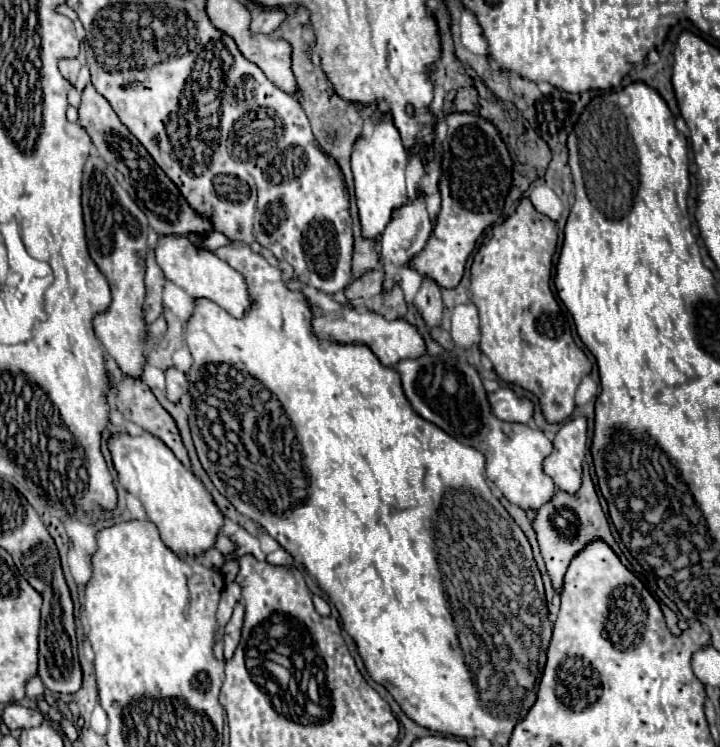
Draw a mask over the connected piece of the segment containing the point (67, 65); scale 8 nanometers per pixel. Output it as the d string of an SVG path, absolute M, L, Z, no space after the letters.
M61 58L61 60L59 60L59 70L61 70L61 74L63 74L71 84L77 82L79 68L81 68L79 58Z

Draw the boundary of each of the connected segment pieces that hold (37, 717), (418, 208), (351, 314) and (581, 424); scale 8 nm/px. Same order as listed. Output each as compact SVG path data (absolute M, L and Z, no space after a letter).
M9 704L3 712L3 720L11 730L15 730L15 728L39 726L45 720L45 716L39 710L33 710L33 708L25 708L25 706L19 706L19 704Z
M417 194L413 200L409 200L407 204L403 204L401 208L395 208L395 212L391 214L391 220L387 224L387 228L383 230L383 252L381 256L385 258L385 288L391 288L393 284L399 282L399 270L413 258L417 256L425 242L429 240L429 234L431 234L433 226L431 226L431 218L429 218L429 212L427 212L427 204L425 204L425 194Z
M312 288L312 294L306 294L306 297L313 312L313 330L319 338L327 338L333 342L345 342L345 344L351 344L351 342L365 344L373 350L373 354L379 358L383 366L397 366L399 360L419 358L425 354L423 336L413 324L409 324L403 318L385 320L381 314L365 307L351 306L347 304L344 293L338 293L336 297L333 297Z
M569 418L553 440L553 452L543 460L543 470L557 488L575 494L581 486L581 464L587 452L587 420Z

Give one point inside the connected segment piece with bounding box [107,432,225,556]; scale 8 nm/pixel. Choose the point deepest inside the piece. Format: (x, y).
(175, 500)

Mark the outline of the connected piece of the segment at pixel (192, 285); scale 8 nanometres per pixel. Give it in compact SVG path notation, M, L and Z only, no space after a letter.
M159 236L155 244L155 258L163 274L181 286L191 298L209 298L235 318L241 318L247 312L249 298L243 276L213 252L193 246L187 236Z

